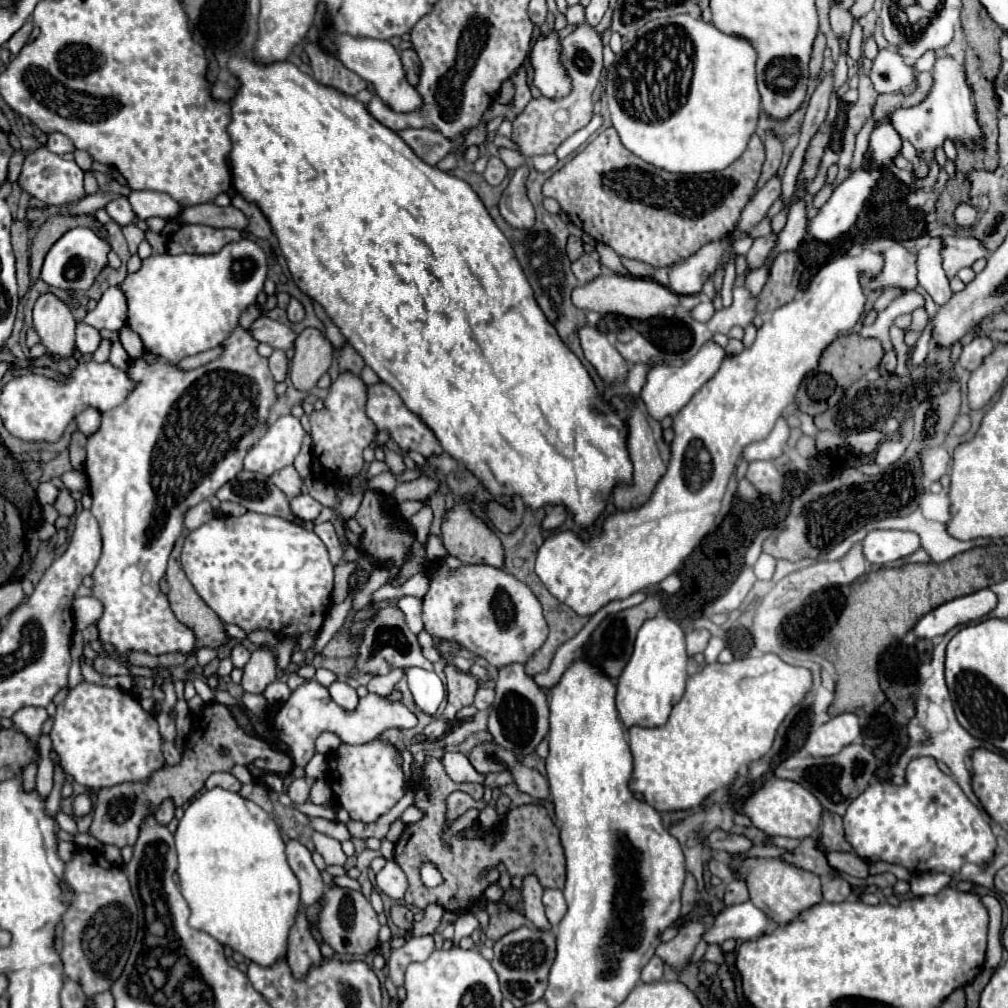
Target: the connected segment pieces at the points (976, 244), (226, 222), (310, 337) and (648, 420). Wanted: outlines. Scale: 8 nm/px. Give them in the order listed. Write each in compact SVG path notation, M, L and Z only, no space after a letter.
M944 237L944 243L946 249L942 251L942 257L948 277L954 277L958 269L972 267L974 261L988 255L988 249L976 237Z
M204 203L204 205L192 205L192 207L186 207L182 211L182 215L176 219L180 225L186 225L186 223L200 223L200 225L208 225L208 227L216 227L216 229L224 229L224 227L230 227L230 229L238 229L238 231L246 231L248 227L248 217L228 205L228 207L218 207L214 203Z
M304 329L294 345L290 379L298 391L310 391L332 363L332 345L318 329Z
M636 397L636 405L628 411L628 425L630 425L630 437L628 437L628 451L634 463L634 485L630 487L618 487L612 495L612 503L618 511L630 511L632 507L642 507L656 487L656 483L664 477L664 471L668 469L670 459L670 445L662 439L662 427L656 419L652 419L640 401Z

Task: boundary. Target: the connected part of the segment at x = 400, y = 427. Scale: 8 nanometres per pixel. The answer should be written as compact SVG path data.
M374 383L366 387L368 391L368 401L366 401L366 415L374 421L378 431L388 431L390 439L396 441L396 445L406 453L406 451L418 451L422 453L426 459L432 455L440 455L442 447L438 443L438 439L434 437L434 433L422 423L420 417L416 417L412 411L406 409L406 405L402 403L402 399L398 397L398 393L388 387L386 383Z

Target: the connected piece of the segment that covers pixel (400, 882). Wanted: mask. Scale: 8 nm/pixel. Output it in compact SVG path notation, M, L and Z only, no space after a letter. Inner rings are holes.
M386 861L384 869L376 875L376 885L392 901L400 901L404 897L406 889L408 889L406 875L404 875L404 871L394 861Z

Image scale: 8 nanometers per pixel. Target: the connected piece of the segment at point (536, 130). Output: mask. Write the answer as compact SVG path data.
M582 23L568 37L562 39L562 47L564 47L562 53L564 67L572 77L574 85L572 93L562 99L546 99L546 97L532 99L526 105L526 109L518 115L518 119L512 123L514 127L512 139L518 143L518 151L526 157L554 153L560 143L564 143L570 135L586 127L586 123L592 119L592 93L602 73L602 39L590 23Z

